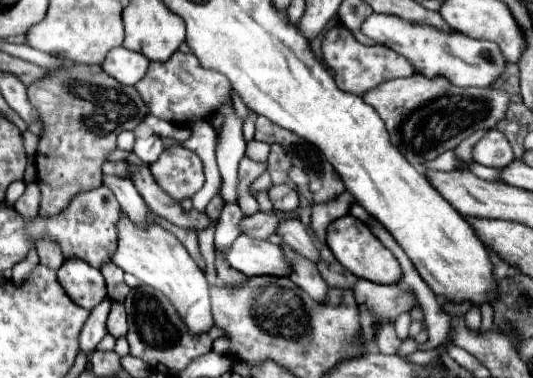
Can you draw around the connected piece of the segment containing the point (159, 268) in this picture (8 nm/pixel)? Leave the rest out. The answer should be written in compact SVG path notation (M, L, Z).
M122 211L116 229L118 229L118 245L116 251L110 255L112 263L116 263L124 273L132 273L142 283L166 293L192 333L208 331L214 325L210 311L210 295L208 295L210 285L204 273L200 271L200 267L184 249L184 245L162 225L150 221L144 227L138 227Z

